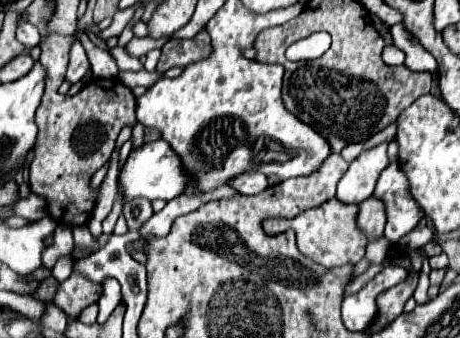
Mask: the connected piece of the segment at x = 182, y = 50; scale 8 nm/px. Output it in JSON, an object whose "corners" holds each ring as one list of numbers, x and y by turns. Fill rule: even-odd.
{"corners":[[205,28,195,38,185,38,185,40,167,40,165,46,161,48,161,58,157,64,157,72,163,74,169,68,183,68,185,64,191,64,193,60,201,60,209,56,209,34]]}

